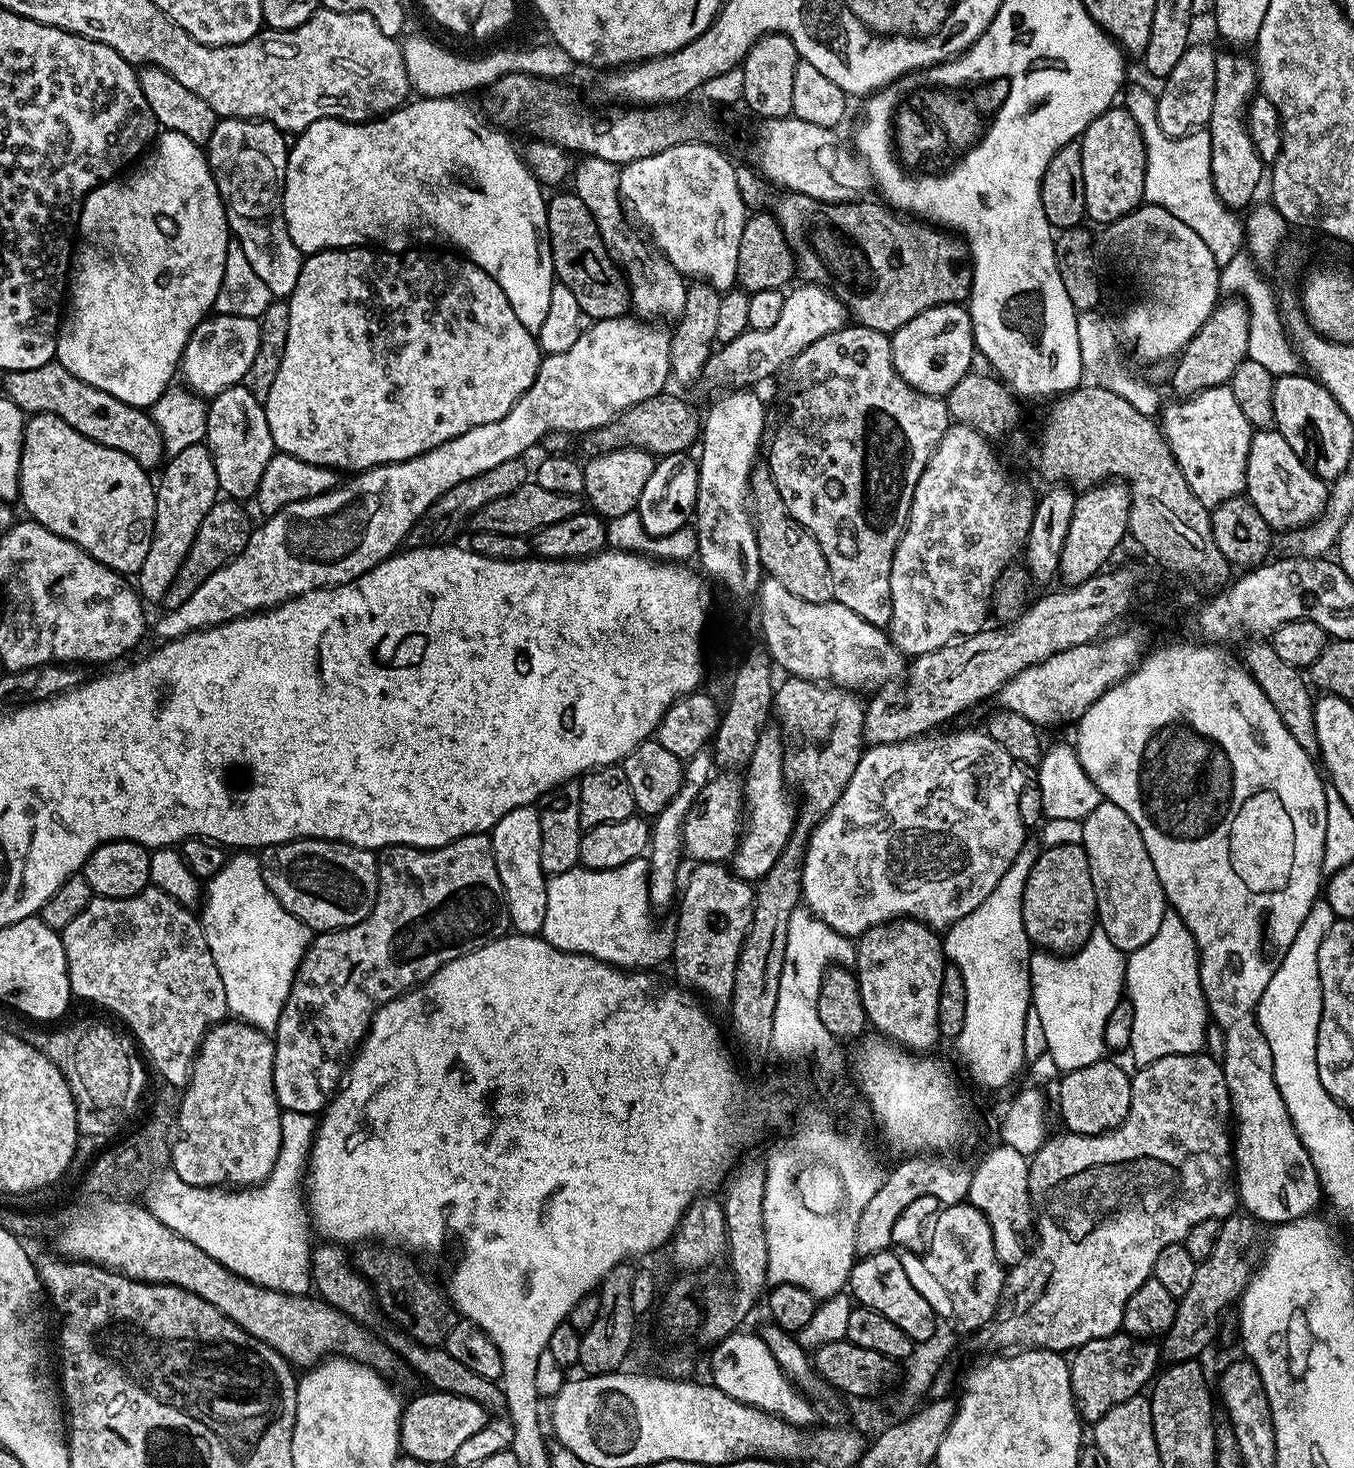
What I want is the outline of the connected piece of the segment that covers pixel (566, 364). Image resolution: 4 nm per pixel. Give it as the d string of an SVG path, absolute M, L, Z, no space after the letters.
M631 315L589 323L581 331L578 342L574 342L574 346L570 346L570 350L562 350L562 354L545 355L543 357L542 367L538 370L530 390L526 390L526 394L522 394L522 398L518 398L518 402L514 404L510 414L506 414L498 422L490 422L486 426L474 426L470 430L466 430L466 434L462 434L453 440L447 440L442 446L438 446L429 452L423 452L422 455L409 460L403 460L397 464L380 464L376 468L367 468L364 472L357 472L351 478L345 479L348 480L345 484L344 481L337 483L336 487L330 491L318 494L318 498L306 498L302 502L290 502L290 506L282 506L282 510L278 510L273 516L267 517L263 521L265 524L257 523L253 527L252 537L248 539L242 551L233 560L229 560L218 570L214 570L214 574L210 574L210 578L206 578L206 582L202 582L202 586L198 586L198 590L194 590L194 594L190 594L190 598L186 598L186 602L182 602L182 606L167 609L163 613L165 616L156 624L156 632L161 636L159 639L164 642L176 640L179 636L198 632L201 628L213 628L216 624L225 624L227 620L237 620L240 616L250 616L253 612L263 612L269 608L277 607L285 604L287 600L293 600L296 596L313 592L316 588L334 588L338 584L359 580L362 574L366 574L371 568L378 566L383 560L387 560L389 556L393 555L407 541L408 531L424 517L426 510L430 510L432 503L438 498L442 498L442 494L446 494L446 490L458 486L458 482L466 482L466 478L474 478L486 470L494 470L494 466L502 466L502 462L521 459L525 455L523 452L530 451L532 447L535 449L542 436L548 431L568 431L573 434L588 433L593 428L604 427L611 423L616 417L623 415L627 408L634 407L636 403L640 403L644 399L654 398L660 392L665 391L669 387L672 374L672 367L670 366L672 337L667 331L664 333L662 329L655 328L652 324L655 323L645 322L643 319L633 318Z

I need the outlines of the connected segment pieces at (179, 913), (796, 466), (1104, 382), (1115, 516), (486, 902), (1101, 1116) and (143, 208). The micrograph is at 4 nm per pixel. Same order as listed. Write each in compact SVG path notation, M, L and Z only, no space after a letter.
M151 886L130 898L93 895L86 910L64 928L62 939L73 997L77 1001L101 1004L114 1015L121 1016L129 1030L140 1039L143 1055L150 1064L152 1059L153 1066L164 1075L163 1083L183 1089L204 1035L229 1015L226 986L222 986L218 966L214 966L214 954L210 954L210 946L206 946L204 926L197 913Z
M845 326L834 334L826 334L826 338L818 338L798 358L788 363L783 369L780 380L780 392L784 395L784 420L776 428L772 436L772 449L768 452L766 467L772 471L774 486L778 486L778 494L782 494L782 502L786 502L786 510L803 528L807 528L810 535L822 546L822 554L826 554L826 562L830 566L830 578L834 586L832 599L842 606L854 610L858 618L870 622L875 628L887 629L892 622L892 599L890 598L890 566L892 555L902 538L904 528L908 525L910 506L914 502L914 490L918 486L918 478L922 478L922 470L926 470L926 462L932 456L932 451L946 434L950 427L947 403L939 396L927 396L914 386L910 386L894 370L892 361L892 342L889 333L870 330L859 326Z
M1096 309L1094 311L1082 311L1076 315L1078 346L1082 354L1084 376L1087 379L1094 379L1091 381L1097 387L1108 389L1111 393L1124 398L1140 414L1157 417L1162 408L1162 399L1160 400L1157 388L1140 378L1134 378L1124 368L1118 356L1120 338L1117 329L1115 332L1111 322L1102 313L1103 311Z
M1105 482L1095 488L1083 489L1074 502L1074 515L1066 533L1066 546L1062 546L1059 579L1068 586L1078 586L1097 575L1116 552L1116 547L1129 535L1128 511L1130 510L1128 485L1123 482Z
M476 832L472 836L463 836L454 842L450 842L441 848L415 848L414 846L402 846L395 844L393 848L385 848L379 853L378 898L374 902L374 910L362 922L358 922L349 928L336 928L333 932L321 932L311 937L306 954L296 971L296 977L292 983L290 994L286 998L286 1006L282 1006L282 1014L276 1023L274 1033L274 1092L276 1101L280 1103L284 1112L297 1112L298 1114L320 1114L328 1106L334 1093L342 1083L342 1077L346 1072L346 1065L351 1061L355 1051L368 1034L372 1026L372 1015L383 1004L398 998L404 992L409 992L417 984L428 980L439 968L446 966L446 962L454 962L454 958L462 958L462 954L470 954L490 942L494 942L499 936L509 931L508 900L502 890L502 878L498 878L498 870L494 866L494 854L492 853L491 835Z
M1111 1058L1082 1066L1082 1070L1063 1073L1059 1077L1060 1089L1056 1100L1060 1103L1060 1116L1069 1133L1074 1136L1102 1134L1110 1128L1117 1128L1130 1110L1132 1097L1132 1076L1124 1073Z
M161 131L151 145L150 151L131 171L110 179L105 184L98 185L94 191L84 197L84 205L80 211L78 239L75 241L70 261L70 295L66 300L66 315L63 317L56 338L55 363L66 366L66 370L70 370L70 374L74 374L74 378L82 378L82 382L86 382L90 386L98 386L98 390L106 390L106 394L114 394L114 398L118 398L130 406L145 410L151 409L152 405L156 403L156 399L162 393L169 391L171 384L168 383L171 382L172 375L175 372L177 375L178 369L181 367L190 334L216 307L218 286L222 286L222 274L226 266L226 250L229 239L230 233L228 219L224 213L224 203L212 177L205 149L199 144L190 142L190 138L186 138L186 134Z

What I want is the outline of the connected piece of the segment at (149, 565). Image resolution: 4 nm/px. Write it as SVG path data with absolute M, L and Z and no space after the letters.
M207 443L186 446L186 450L178 450L178 454L168 456L160 474L160 480L158 476L155 485L156 513L150 550L146 550L146 558L134 576L135 587L148 602L163 601L166 590L170 590L170 582L174 582L174 574L182 570L182 562L186 562L186 554L190 554L190 546L194 546L202 518L210 514L221 495L218 473L214 471L214 458Z

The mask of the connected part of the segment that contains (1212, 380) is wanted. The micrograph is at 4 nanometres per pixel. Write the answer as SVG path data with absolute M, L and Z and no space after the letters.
M1224 298L1206 318L1206 322L1190 338L1190 342L1178 354L1180 360L1172 372L1172 388L1180 398L1197 396L1202 390L1225 387L1231 381L1234 370L1247 357L1247 332L1250 330L1248 308L1240 298Z

